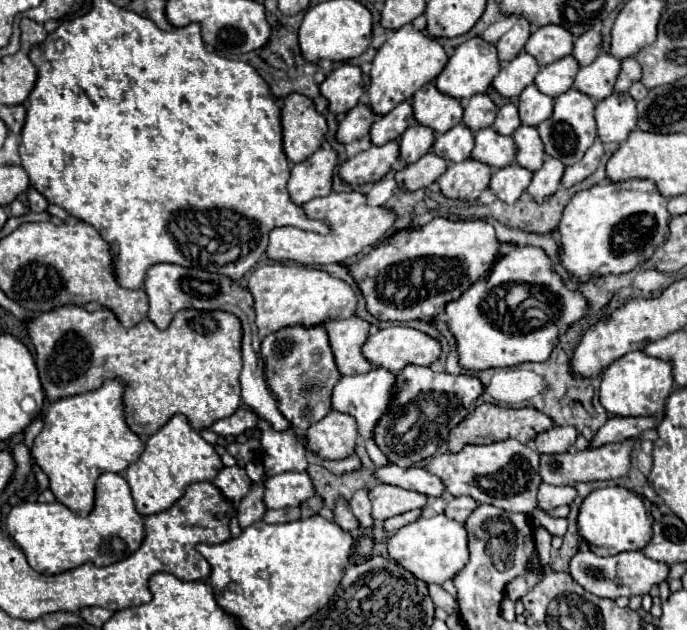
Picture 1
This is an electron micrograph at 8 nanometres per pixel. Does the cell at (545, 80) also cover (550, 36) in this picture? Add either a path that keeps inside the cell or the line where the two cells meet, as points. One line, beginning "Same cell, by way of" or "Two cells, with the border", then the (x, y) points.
Two cells, with the border (540, 68), (544, 68), (545, 66), (552, 64), (553, 62), (557, 62), (557, 60), (561, 60), (561, 58), (565, 58), (565, 56), (572, 55)

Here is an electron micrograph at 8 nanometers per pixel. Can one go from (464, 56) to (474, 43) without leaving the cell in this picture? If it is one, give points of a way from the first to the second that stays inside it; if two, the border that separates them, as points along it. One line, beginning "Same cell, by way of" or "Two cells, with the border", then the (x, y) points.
Same cell, by way of (471, 50)

